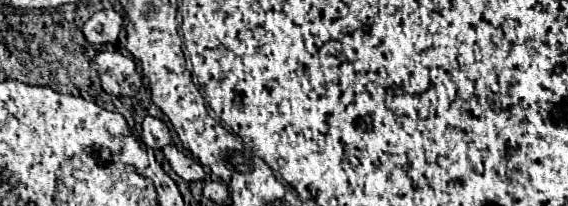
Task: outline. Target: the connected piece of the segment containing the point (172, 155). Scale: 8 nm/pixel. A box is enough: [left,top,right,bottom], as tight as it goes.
[163,145,205,181]

